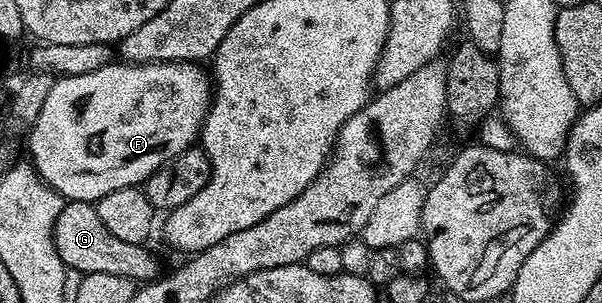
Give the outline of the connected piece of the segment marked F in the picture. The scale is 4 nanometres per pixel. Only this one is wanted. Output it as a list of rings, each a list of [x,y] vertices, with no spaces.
[[[155,61],[154,63],[142,63],[134,65],[131,63],[111,63],[100,67],[96,71],[89,71],[86,74],[70,74],[61,76],[50,87],[50,95],[46,95],[46,103],[42,103],[42,111],[38,111],[38,119],[32,124],[27,134],[28,149],[32,152],[30,164],[40,178],[46,182],[54,191],[58,191],[68,201],[101,201],[110,191],[118,191],[122,187],[143,186],[154,171],[158,171],[168,161],[173,161],[182,151],[193,148],[197,144],[200,129],[204,125],[204,117],[208,114],[208,106],[212,103],[212,90],[214,82],[209,70],[203,64],[195,61]]]

